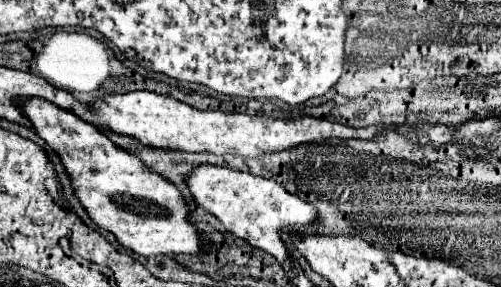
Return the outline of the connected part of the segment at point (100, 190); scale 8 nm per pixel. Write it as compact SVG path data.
M22 99L22 111L24 115L32 121L34 131L48 143L52 145L66 167L66 171L72 177L72 185L76 189L76 197L82 201L86 207L90 219L116 235L120 245L132 249L134 253L142 257L158 257L158 255L200 255L202 247L202 231L188 221L186 215L186 201L184 195L178 191L174 183L168 179L162 179L156 171L150 171L136 155L128 153L126 149L118 147L108 135L98 131L94 125L78 119L74 113L44 101L44 99Z

